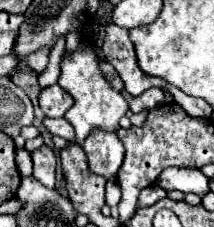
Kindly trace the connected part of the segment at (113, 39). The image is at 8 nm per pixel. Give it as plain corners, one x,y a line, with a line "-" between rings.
108,23
106,25
106,37
104,37
104,45
102,51
108,59
108,63
112,63
118,71
118,75
122,77
122,81
126,83
126,91
130,95
140,95
150,87
162,87
166,81
144,75
136,63
136,53
134,53
134,45
128,37
128,31

